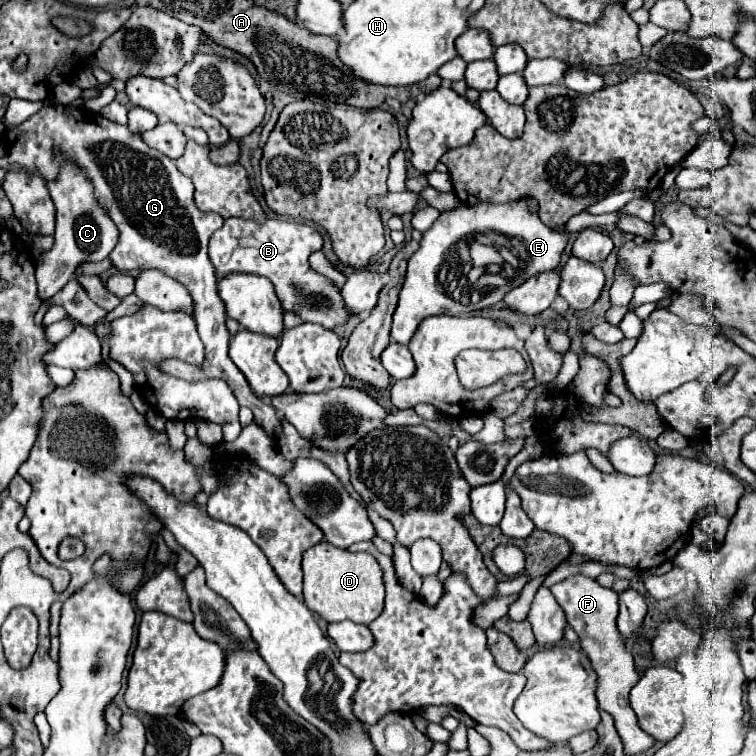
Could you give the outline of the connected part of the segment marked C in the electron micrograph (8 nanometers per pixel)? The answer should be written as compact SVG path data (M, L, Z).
M65 158L63 164L59 164L59 176L47 182L47 190L57 208L57 228L53 236L55 238L53 248L49 252L43 252L35 264L39 298L43 302L49 300L57 290L61 290L67 284L67 278L71 278L71 270L75 268L75 264L83 260L87 262L105 260L119 240L119 230L115 222L109 218L107 210L95 198L93 180L83 172L79 164Z

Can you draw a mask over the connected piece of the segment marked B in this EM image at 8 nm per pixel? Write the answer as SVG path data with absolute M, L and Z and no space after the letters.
M227 218L223 228L219 228L211 236L209 258L215 266L217 278L231 272L265 276L273 282L285 310L295 312L303 322L315 322L325 328L335 328L337 324L349 320L347 310L343 310L339 288L331 280L315 274L307 262L309 254L321 250L321 246L321 234L307 224L297 224L281 218L269 218L265 224L243 218Z

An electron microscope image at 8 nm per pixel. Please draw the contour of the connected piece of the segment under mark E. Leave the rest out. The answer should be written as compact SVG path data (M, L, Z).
M517 198L513 202L505 204L495 204L495 202L479 202L479 204L459 204L457 208L443 210L441 216L435 220L435 224L423 232L423 238L419 242L419 250L409 258L409 270L405 274L403 288L399 292L399 304L393 314L393 328L391 328L391 340L399 344L409 344L413 334L417 332L419 324L437 314L447 314L447 316L467 316L475 312L475 290L471 284L465 282L465 276L461 276L461 268L451 264L451 250L453 246L473 234L485 234L485 232L497 232L501 236L511 238L511 254L515 258L515 276L507 280L507 286L499 286L499 290L483 290L479 294L479 310L493 306L499 302L509 290L525 282L527 278L539 274L539 272L549 272L555 270L561 262L561 254L567 246L567 240L571 234L577 230L589 228L589 226L603 226L605 228L605 214L603 216L591 216L591 214L579 214L573 216L563 232L551 230L545 226L537 212L531 212L527 206L527 198Z

